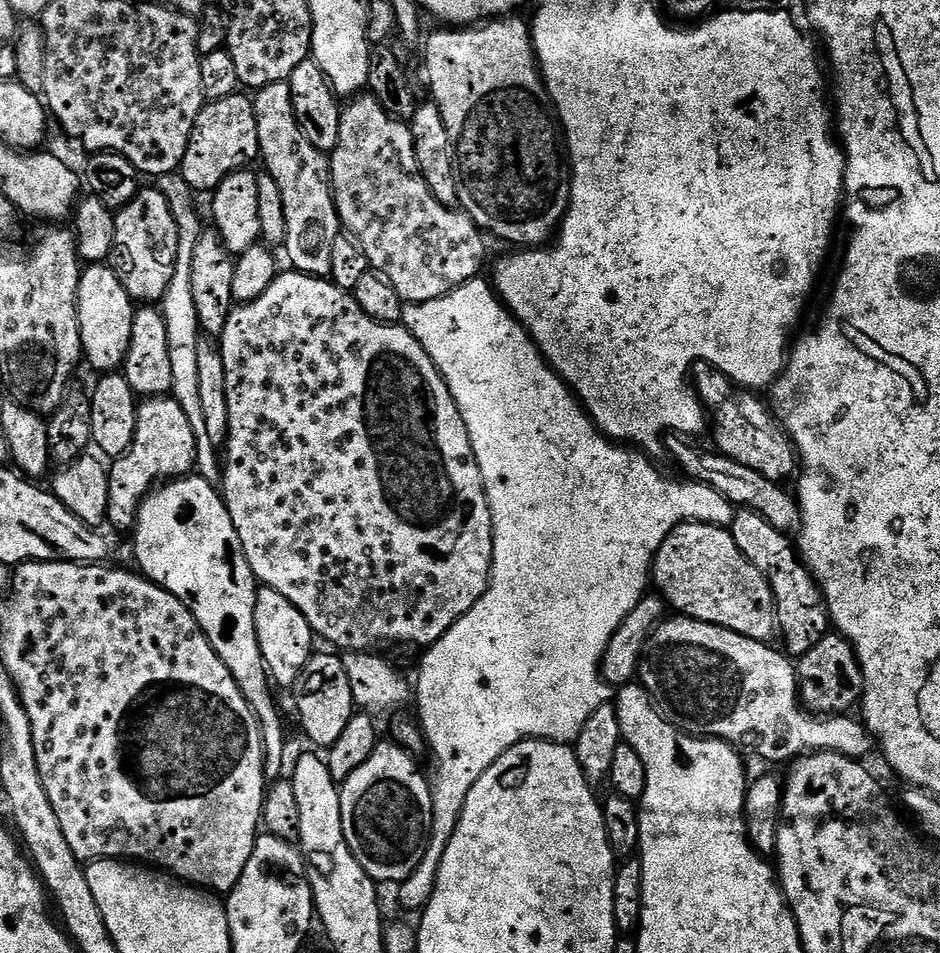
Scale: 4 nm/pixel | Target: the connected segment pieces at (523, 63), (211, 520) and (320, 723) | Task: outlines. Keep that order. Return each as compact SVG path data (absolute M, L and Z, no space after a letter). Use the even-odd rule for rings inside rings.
M509 14L503 18L493 18L487 22L481 22L475 26L445 27L443 29L445 32L436 32L429 38L428 53L424 56L424 68L428 71L428 88L432 91L431 99L436 103L438 110L442 114L442 122L446 122L446 134L450 134L452 157L456 159L456 184L458 186L458 198L460 199L459 207L467 212L468 216L475 222L477 228L483 230L485 233L491 234L491 232L493 232L494 235L501 236L504 240L509 240L512 246L540 246L553 239L554 233L560 227L560 221L563 220L564 215L568 213L568 203L570 202L570 194L572 193L572 165L570 163L569 153L566 151L566 137L556 111L556 106L552 103L552 96L544 84L543 76L540 75L540 65L536 63L536 50L532 47L532 30L529 21L527 19L519 20L518 17L519 15Z
M189 474L183 478L173 479L171 482L165 483L163 486L157 487L148 493L144 503L140 505L140 512L136 515L136 523L134 525L134 533L136 532L136 560L140 563L139 571L143 573L152 583L157 584L160 588L166 589L170 594L174 594L174 598L178 598L192 612L192 617L198 622L200 629L204 631L204 637L210 642L210 646L218 654L218 658L222 658L222 662L230 670L230 674L234 678L234 682L238 682L238 686L242 690L242 694L246 698L246 702L250 702L250 706L254 710L254 714L260 723L262 730L262 742L264 743L264 775L269 781L275 782L285 775L286 764L284 768L284 720L280 717L280 712L276 709L276 700L272 697L274 693L273 685L270 683L268 670L264 666L262 658L262 650L258 646L258 634L254 630L254 606L256 605L256 590L258 581L256 576L250 570L250 562L246 562L246 554L242 550L242 542L238 542L238 534L234 530L234 522L230 522L230 514L224 505L224 497L218 491L217 485L213 481L204 479L199 474Z
M317 651L308 659L294 685L296 712L308 731L309 742L317 744L320 750L327 750L334 742L338 742L342 730L346 730L346 722L350 722L350 718L357 711L343 659L335 651L327 651Z

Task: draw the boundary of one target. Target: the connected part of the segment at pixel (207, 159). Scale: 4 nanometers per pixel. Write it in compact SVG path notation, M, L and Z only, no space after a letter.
M237 94L221 100L210 100L198 114L190 142L186 146L186 158L182 158L178 174L192 188L193 193L211 194L230 174L247 169L257 163L260 154L258 122L249 97Z

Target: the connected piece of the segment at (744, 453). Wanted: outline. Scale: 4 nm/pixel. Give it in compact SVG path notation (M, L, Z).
M696 364L690 373L694 381L694 391L700 397L701 404L710 413L710 432L716 443L715 451L726 458L734 458L734 462L742 462L742 466L750 466L750 470L758 470L766 478L777 482L791 481L798 472L798 453L796 445L788 437L787 432L780 427L769 405L759 400L755 391L741 388L732 383L731 378L724 372L718 371L713 364Z

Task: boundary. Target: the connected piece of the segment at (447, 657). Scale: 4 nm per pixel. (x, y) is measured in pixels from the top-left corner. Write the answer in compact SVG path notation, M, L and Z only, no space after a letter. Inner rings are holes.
M477 278L468 280L462 286L458 286L450 294L446 294L442 298L434 298L430 302L422 302L421 304L405 304L402 310L402 324L407 328L408 333L413 336L422 346L422 350L426 350L426 354L430 354L430 358L434 362L434 366L442 374L442 378L446 382L446 386L450 390L450 394L456 403L456 409L460 412L462 422L466 422L466 434L470 434L470 442L474 450L474 458L478 462L478 470L482 474L482 482L484 483L484 493L488 499L490 506L490 514L492 515L492 571L488 577L488 589L482 594L482 598L478 598L478 602L474 602L474 606L470 606L470 610L466 614L462 614L462 618L458 618L458 622L454 622L454 626L450 626L450 630L446 630L446 634L442 634L442 638L438 638L438 642L434 642L423 653L424 656L420 660L420 673L417 674L416 680L414 676L414 704L420 707L420 716L418 715L418 723L423 731L424 739L427 747L432 748L432 752L436 755L436 780L432 784L432 833L430 834L430 842L426 854L422 854L422 862L418 862L418 870L414 870L414 874L410 874L408 880L399 881L400 888L400 904L404 908L416 908L422 910L430 902L430 898L434 894L434 886L436 885L436 875L438 874L438 866L442 862L442 854L446 854L446 846L450 842L450 838L454 834L454 830L458 826L458 818L462 814L462 806L466 802L466 794L470 794L470 790L474 786L474 782L478 782L478 778L482 778L482 774L486 774L486 770L490 770L490 766L494 766L494 762L498 762L498 758L502 758L502 754L506 754L506 750L510 750L516 744L520 744L524 740L555 740L558 744L571 745L578 738L578 734L582 734L582 726L586 726L586 722L590 719L590 714L594 714L594 710L598 710L598 706L609 703L614 696L613 685L608 684L604 680L602 665L604 663L604 655L606 654L606 646L610 642L610 638L614 638L614 634L618 630L618 626L622 626L622 622L626 622L628 617L641 600L644 599L650 588L650 573L652 563L658 554L658 550L662 546L662 542L666 542L668 535L680 524L689 524L690 522L702 522L710 526L718 526L719 528L731 529L732 519L736 517L737 505L731 504L726 498L722 498L722 494L718 494L718 490L714 490L710 486L700 484L696 480L680 478L680 481L671 480L668 476L663 476L658 469L655 468L653 461L649 459L645 453L639 450L633 450L631 447L625 446L623 443L609 440L596 424L592 421L592 417L584 411L584 405L576 398L576 393L564 383L558 373L548 365L544 359L536 343L529 336L528 331L520 324L520 321L504 307L499 296L496 295L493 285L487 279Z

